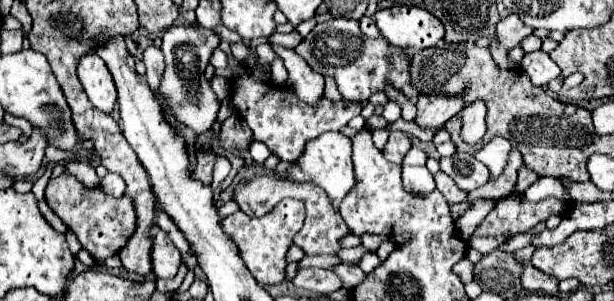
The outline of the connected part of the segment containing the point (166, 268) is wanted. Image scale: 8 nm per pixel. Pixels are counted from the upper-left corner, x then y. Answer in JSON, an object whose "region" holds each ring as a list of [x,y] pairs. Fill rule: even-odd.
{"region":[[[158,227],[150,229],[150,255],[152,255],[152,271],[156,277],[174,277],[180,267],[180,251],[172,243],[172,239]]]}

